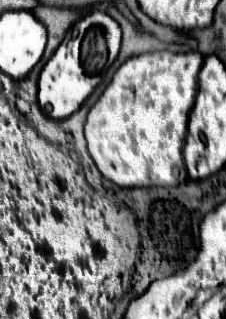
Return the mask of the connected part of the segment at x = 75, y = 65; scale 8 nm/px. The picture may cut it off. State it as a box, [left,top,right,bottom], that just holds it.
[38,36,100,120]

